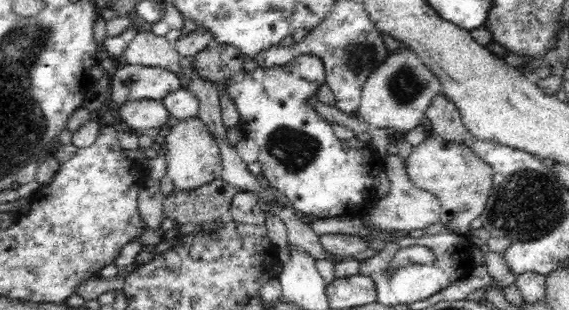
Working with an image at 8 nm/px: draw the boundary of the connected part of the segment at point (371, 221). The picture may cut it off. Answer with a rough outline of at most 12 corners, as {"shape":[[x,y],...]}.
{"shape":[[399,155],[383,158],[391,189],[363,226],[420,233],[441,203],[414,186]]}

